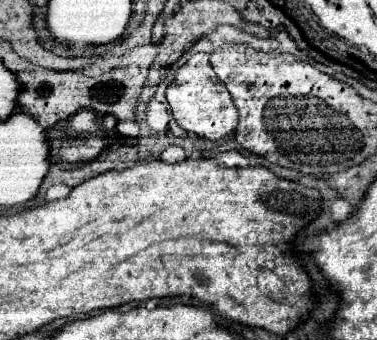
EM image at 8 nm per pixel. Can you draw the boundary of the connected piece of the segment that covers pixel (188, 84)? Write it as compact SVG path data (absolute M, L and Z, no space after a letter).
M207 52L191 54L189 60L177 70L175 80L167 86L167 102L177 124L189 134L195 134L207 140L219 140L235 132L237 128L237 108L231 100L229 90L213 72Z

